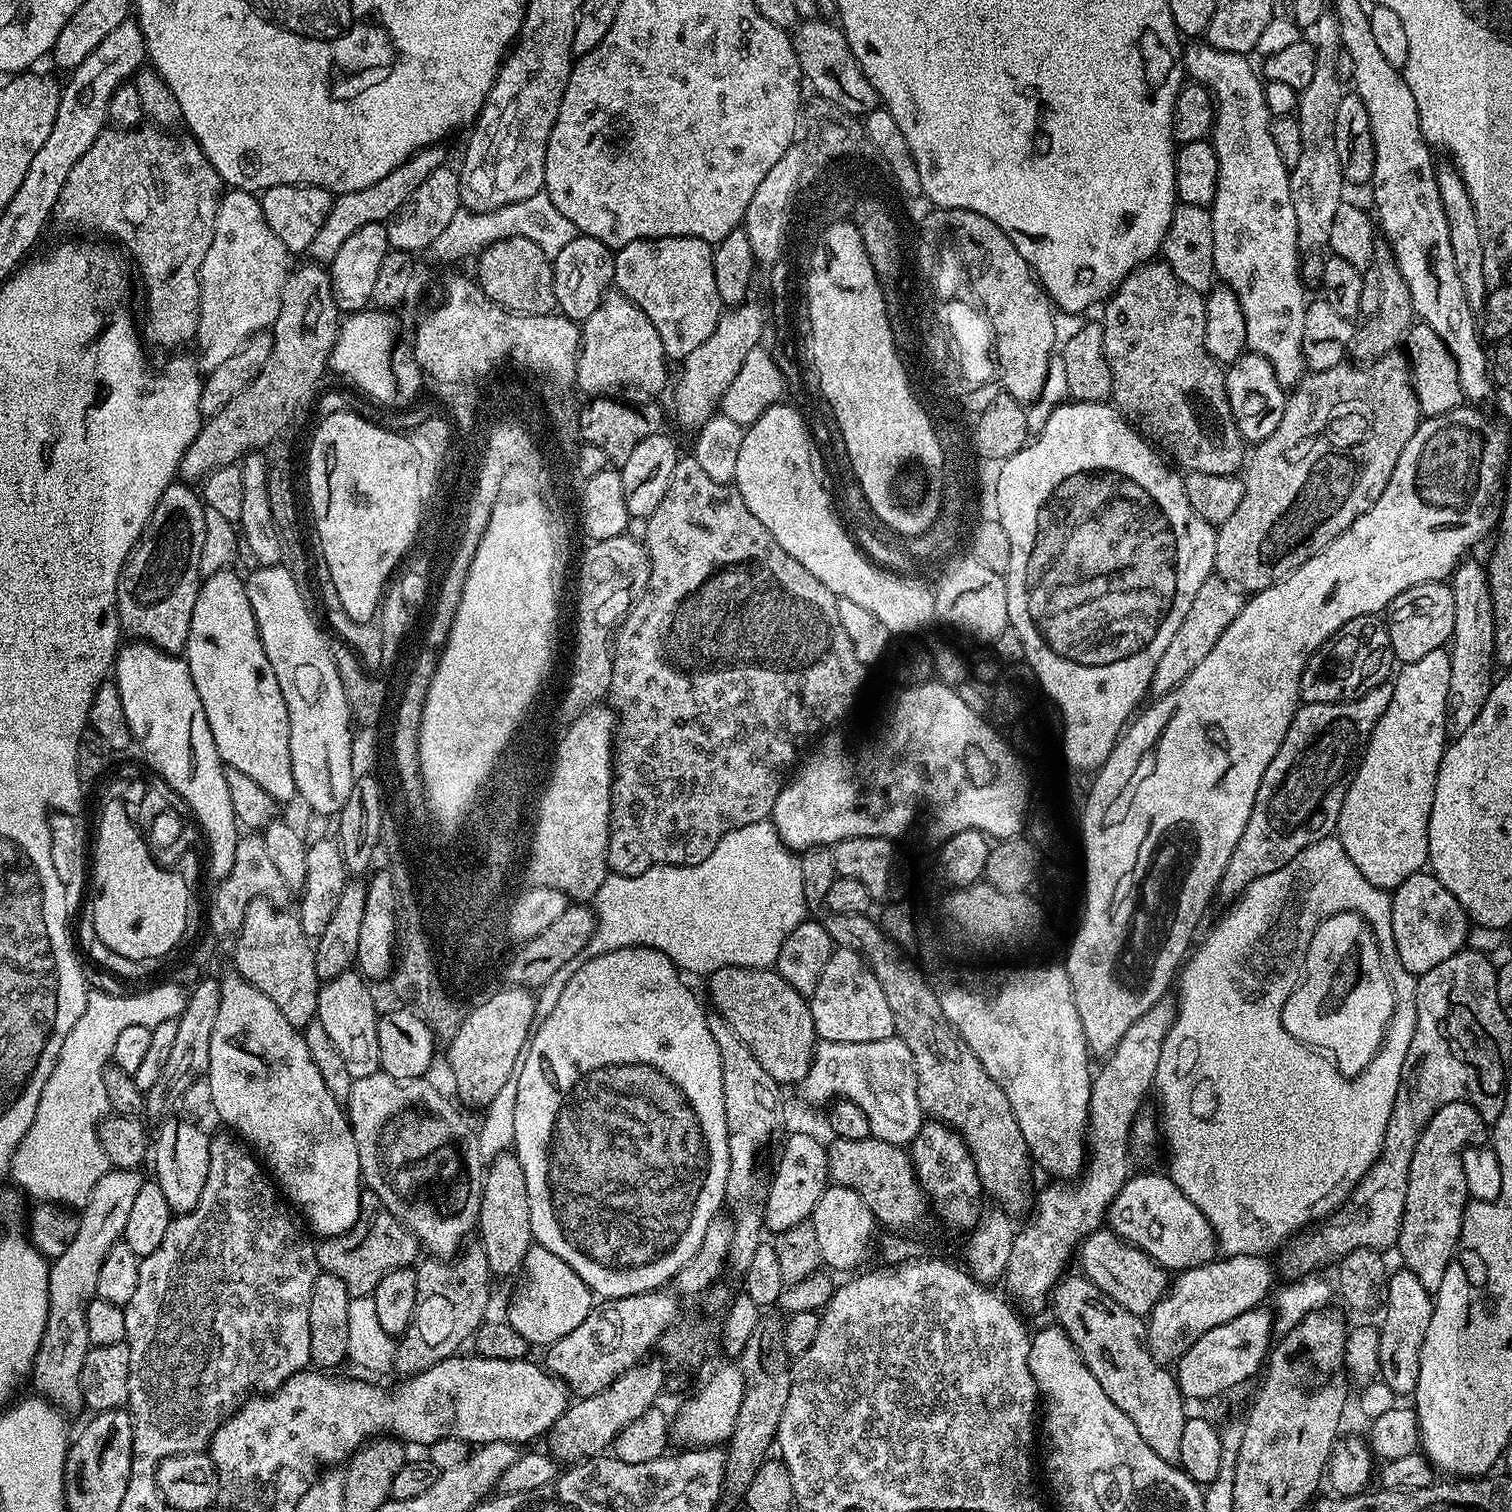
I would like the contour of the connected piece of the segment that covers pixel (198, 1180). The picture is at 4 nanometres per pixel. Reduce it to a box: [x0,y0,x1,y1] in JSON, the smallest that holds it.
[154,1119,210,1213]

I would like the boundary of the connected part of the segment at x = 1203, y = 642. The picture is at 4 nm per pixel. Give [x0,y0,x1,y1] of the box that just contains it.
[1150,574,1242,698]

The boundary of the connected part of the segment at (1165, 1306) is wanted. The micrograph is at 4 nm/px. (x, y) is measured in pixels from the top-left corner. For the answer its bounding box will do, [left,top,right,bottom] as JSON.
[1146,1256,1272,1366]

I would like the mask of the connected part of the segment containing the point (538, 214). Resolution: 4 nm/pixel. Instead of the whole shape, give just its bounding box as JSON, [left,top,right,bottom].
[428,190,577,264]

